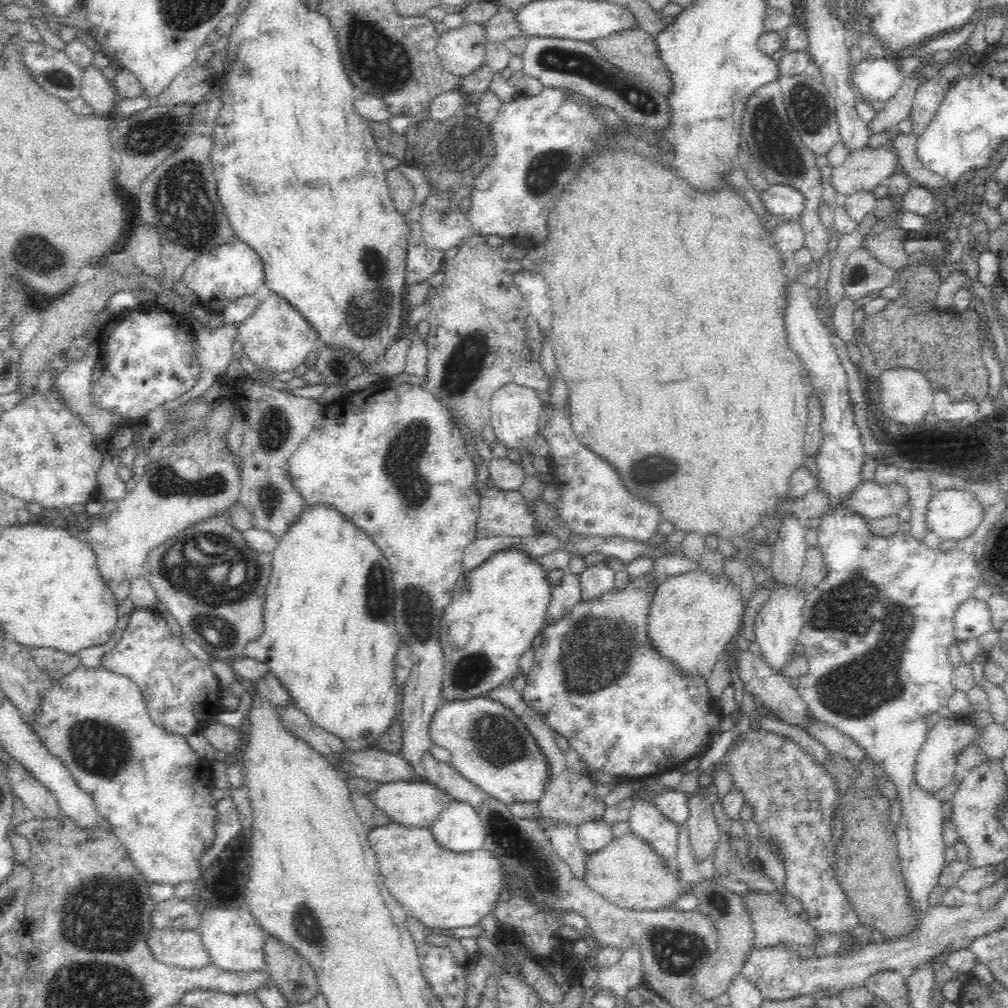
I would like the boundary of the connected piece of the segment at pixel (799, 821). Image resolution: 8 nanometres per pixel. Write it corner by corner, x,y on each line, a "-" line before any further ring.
762,728
752,731
720,762
728,762
735,784
744,791
747,803
755,809
753,819
760,824
761,832
778,839
786,865
786,889
803,902
803,910
809,914
809,923
820,935
840,936
857,929
858,917
834,876
831,824
834,811
839,810
840,796
834,791
834,783
822,769
822,764
805,753
792,739

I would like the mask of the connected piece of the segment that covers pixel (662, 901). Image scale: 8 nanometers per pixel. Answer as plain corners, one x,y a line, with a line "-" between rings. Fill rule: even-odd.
630,830
614,838
600,852
589,854
587,867
583,882
608,902
623,909
642,912
671,908
673,902
687,892
685,884
680,886
676,861
662,857
646,839

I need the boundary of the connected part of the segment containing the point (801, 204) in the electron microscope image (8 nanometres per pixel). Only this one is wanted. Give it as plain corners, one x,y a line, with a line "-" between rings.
787,182
769,183
769,186
761,194
765,206
784,218
792,218
806,208
807,198
805,192

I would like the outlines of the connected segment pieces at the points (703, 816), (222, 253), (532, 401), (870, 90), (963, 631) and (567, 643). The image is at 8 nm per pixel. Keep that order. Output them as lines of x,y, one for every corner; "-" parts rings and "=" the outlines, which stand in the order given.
692,793
690,800
690,818
686,826
689,828
689,838
695,859
708,857
716,848
719,840
719,829
713,813
714,798
698,793
=
232,238
232,242
222,242
210,250
202,250
186,268
180,272
180,279
188,288
192,288
203,307
216,309
222,303
232,301
244,294
254,294
265,284
265,266
262,257
241,238
=
512,381
492,394
488,421
495,436
507,447
526,447
534,432
539,430
538,420
545,405
545,396
533,386
524,386
522,383
=
862,53
862,56
856,66
848,64
847,80
854,96
866,103
874,100
886,102
898,90
903,76
899,72
899,58
890,54
880,58
867,56
866,53
=
975,597
963,602
955,614
955,626
959,640
979,638
994,630
992,613
987,602
=
652,568
645,574
630,577
624,588
614,585
610,590
604,590
602,594
592,596
592,598
581,598
570,610
567,610
566,614
559,615
558,619
555,616
546,618
546,624
542,630
543,638
540,645
536,646
533,665
528,674
525,674
526,685
522,694
528,706
541,713
554,731
568,739
569,746
578,752
587,771
597,769
607,774
614,774
618,780
634,780
648,775
658,776
660,772
676,768
690,758
700,757
710,748
712,740
721,733
720,724
725,715
722,714
720,705
717,703
718,699
709,689
707,676
700,670
685,670
684,666
680,666
668,654
662,654
662,651
658,650
657,642
654,642
653,635
650,634
649,612
661,582
660,574

